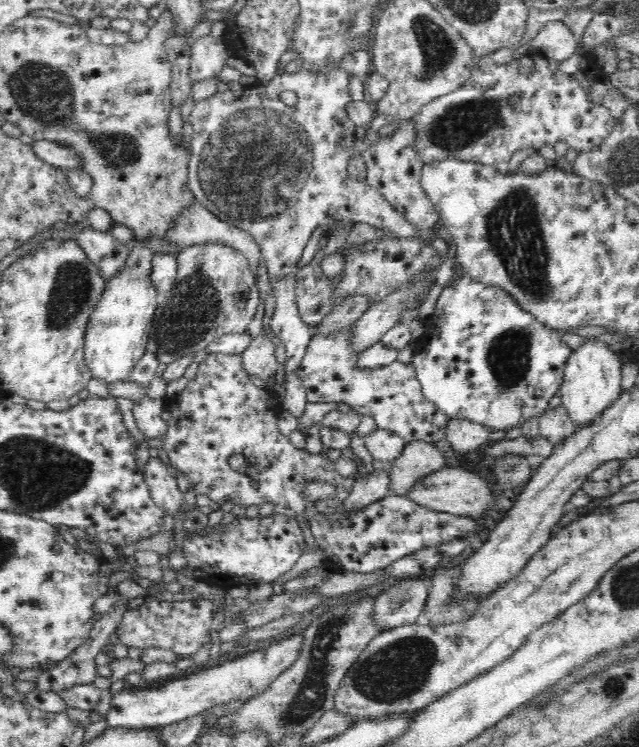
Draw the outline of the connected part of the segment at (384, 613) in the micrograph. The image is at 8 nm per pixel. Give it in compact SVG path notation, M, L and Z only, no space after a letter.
M408 577L384 589L372 605L373 625L385 631L403 624L412 624L424 611L429 585L420 578Z

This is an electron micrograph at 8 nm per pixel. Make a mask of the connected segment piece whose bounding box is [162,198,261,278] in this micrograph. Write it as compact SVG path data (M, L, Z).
M194 198L189 205L182 207L177 212L177 215L172 219L171 225L168 227L168 230L165 232L162 239L165 240L165 244L169 246L169 250L175 250L175 252L191 247L193 244L218 242L225 245L232 245L236 250L239 250L248 257L250 267L252 267L254 275L258 278L261 250L256 239L248 232L248 229L244 230L238 227L238 225L233 225L224 220L220 220L216 214L208 210L206 205L200 203L196 198Z

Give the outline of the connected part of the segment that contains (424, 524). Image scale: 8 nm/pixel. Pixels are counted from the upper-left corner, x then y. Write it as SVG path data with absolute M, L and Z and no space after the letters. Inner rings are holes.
M387 494L385 498L370 504L359 514L350 517L342 513L342 508L338 508L336 512L328 516L315 513L316 509L309 507L307 517L311 520L314 538L318 538L317 545L320 548L336 550L336 556L340 556L342 570L355 573L372 573L381 570L416 550L428 548L428 546L439 546L454 539L466 538L480 530L480 524L476 518L437 512L427 506L417 504L407 496L398 497L392 494Z

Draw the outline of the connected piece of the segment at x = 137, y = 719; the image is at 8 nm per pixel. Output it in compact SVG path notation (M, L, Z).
M294 633L286 639L271 641L264 649L250 651L243 657L223 664L202 668L188 677L168 680L158 688L122 689L112 696L110 710L104 716L105 728L157 731L169 724L203 714L212 706L234 699L246 700L261 693L279 674L290 668L300 654L303 633Z

